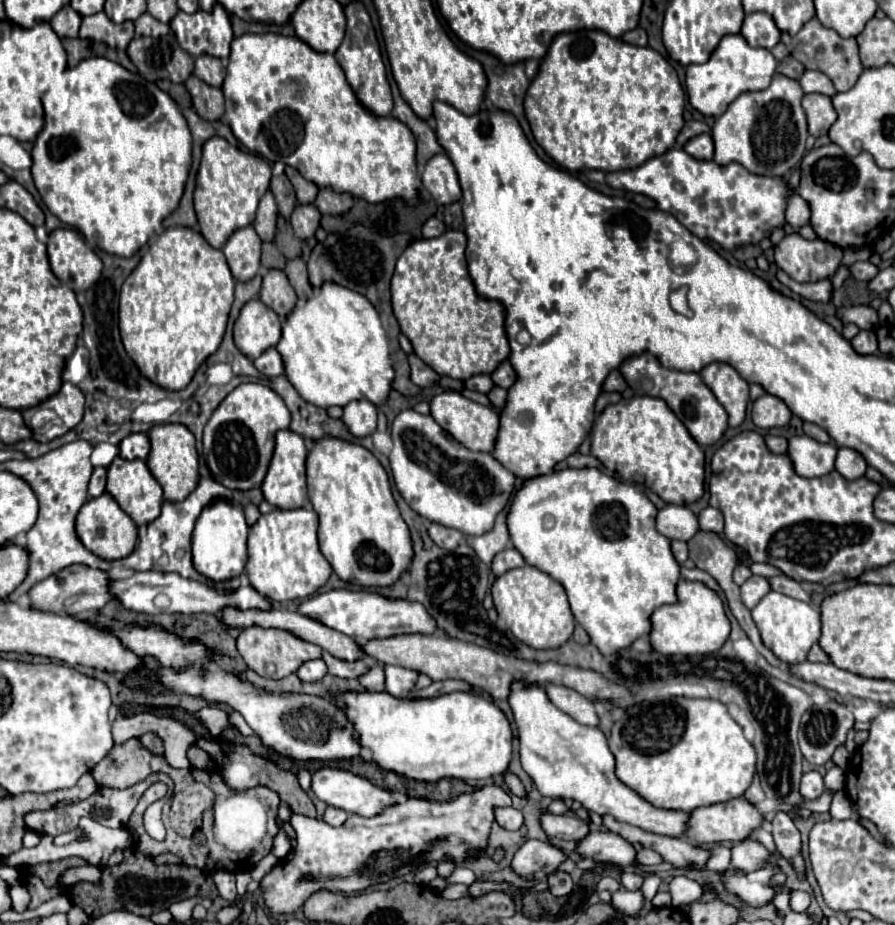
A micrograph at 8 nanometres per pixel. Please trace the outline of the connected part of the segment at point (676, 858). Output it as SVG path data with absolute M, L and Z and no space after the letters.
M602 816L604 826L610 832L616 832L620 836L624 836L628 842L638 842L644 848L652 848L656 850L666 862L674 864L676 868L684 868L684 866L696 866L702 868L704 862L708 860L708 850L698 848L690 842L686 842L684 838L670 838L670 836L658 836L652 832L646 832L642 828L624 824L614 820L612 816Z

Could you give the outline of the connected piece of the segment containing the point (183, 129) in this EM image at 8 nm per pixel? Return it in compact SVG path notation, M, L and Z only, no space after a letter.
M86 58L64 74L68 88L50 88L42 96L46 124L32 148L34 184L48 210L80 230L92 248L130 258L180 206L192 164L190 130L178 104L166 92L112 60Z

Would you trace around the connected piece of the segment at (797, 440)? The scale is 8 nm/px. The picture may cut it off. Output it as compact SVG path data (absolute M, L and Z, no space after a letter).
M794 436L788 442L788 456L792 458L794 468L800 476L816 478L834 470L834 458L838 448L832 442L822 444L810 436Z

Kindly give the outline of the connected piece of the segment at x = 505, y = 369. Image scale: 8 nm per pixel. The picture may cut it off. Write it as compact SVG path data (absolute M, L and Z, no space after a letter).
M508 360L502 362L490 376L492 376L492 380L494 380L496 386L506 388L506 390L516 382L516 372L514 372L514 368L512 368L512 364Z

